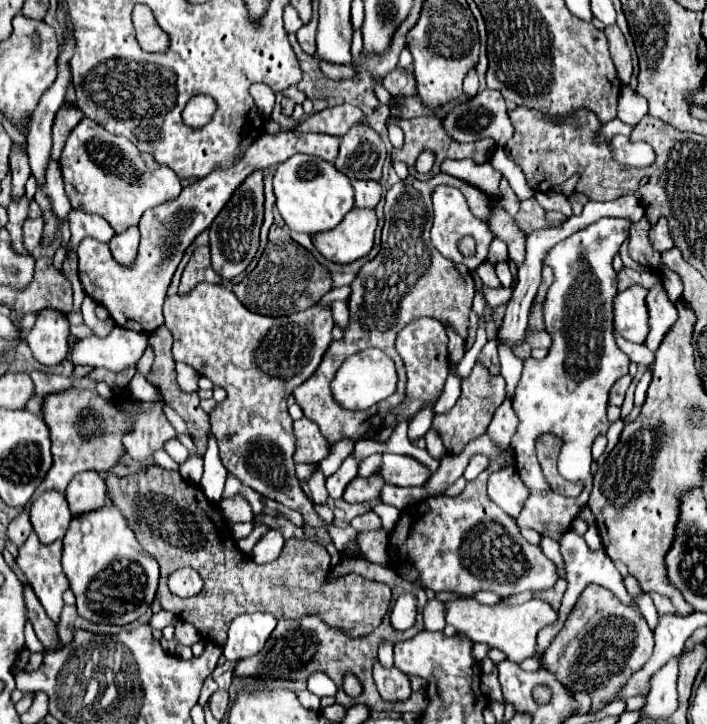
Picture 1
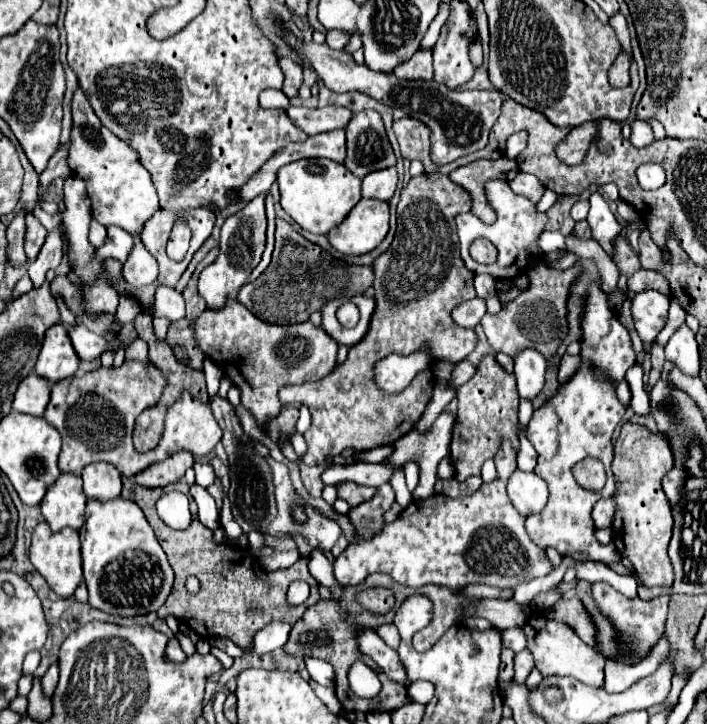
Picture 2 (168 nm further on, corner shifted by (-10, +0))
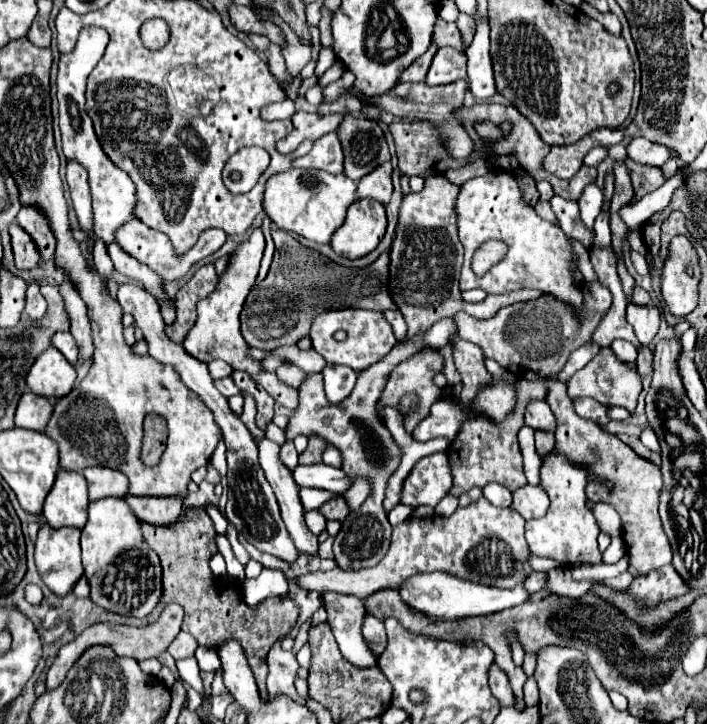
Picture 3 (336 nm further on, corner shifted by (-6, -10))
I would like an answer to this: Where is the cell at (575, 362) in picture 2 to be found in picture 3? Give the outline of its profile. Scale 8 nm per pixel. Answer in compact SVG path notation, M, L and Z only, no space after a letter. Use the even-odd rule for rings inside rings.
M600 348L600 352L582 368L578 370L570 380L568 380L568 396L578 398L578 396L590 396L606 406L622 406L628 412L634 412L638 396L642 392L642 380L638 374L636 364L622 362L616 358L616 354L610 348Z

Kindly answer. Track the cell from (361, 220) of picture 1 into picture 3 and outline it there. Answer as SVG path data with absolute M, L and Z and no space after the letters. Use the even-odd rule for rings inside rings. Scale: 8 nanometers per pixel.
M356 200L348 208L346 222L334 232L332 248L344 258L370 254L386 232L386 210L376 200Z

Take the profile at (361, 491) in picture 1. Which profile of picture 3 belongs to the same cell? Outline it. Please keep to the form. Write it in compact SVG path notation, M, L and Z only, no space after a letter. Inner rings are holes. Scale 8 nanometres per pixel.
M342 496L338 498L332 498L328 500L326 504L322 504L318 508L318 512L326 518L326 520L338 520L338 522L344 522L344 518L348 516L348 506L346 506L346 500Z

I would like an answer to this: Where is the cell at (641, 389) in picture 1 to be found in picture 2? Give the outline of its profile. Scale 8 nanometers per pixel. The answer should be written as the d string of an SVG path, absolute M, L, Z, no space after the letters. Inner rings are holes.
M672 298L672 302L670 302L670 316L668 316L668 324L666 324L666 328L658 334L656 342L658 342L659 345L664 346L664 344L668 342L668 338L674 334L674 330L684 322L684 318L686 318L684 308L678 304L678 300L674 300L674 298Z

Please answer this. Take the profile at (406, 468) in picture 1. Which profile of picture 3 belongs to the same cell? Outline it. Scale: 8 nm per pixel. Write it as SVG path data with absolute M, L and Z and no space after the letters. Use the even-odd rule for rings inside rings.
M324 462L310 464L310 466L300 464L294 468L292 476L300 488L304 488L304 486L306 488L324 488L330 492L344 494L352 486L352 482L344 474L344 470L334 468L334 466L326 466Z

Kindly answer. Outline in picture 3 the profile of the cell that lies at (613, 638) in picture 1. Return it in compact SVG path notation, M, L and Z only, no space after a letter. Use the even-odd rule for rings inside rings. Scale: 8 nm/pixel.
M668 564L660 570L648 572L646 576L638 576L628 592L646 604L656 604L660 600L682 596L684 592L688 592L688 584L684 582L684 578L680 578L680 574L676 574L676 568Z

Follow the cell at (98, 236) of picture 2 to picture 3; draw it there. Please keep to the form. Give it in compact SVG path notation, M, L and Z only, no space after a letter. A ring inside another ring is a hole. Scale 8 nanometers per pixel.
M96 240L96 244L94 244L94 268L100 274L100 278L104 278L104 280L112 278L114 266L112 266L112 260L106 252L106 244L102 240Z

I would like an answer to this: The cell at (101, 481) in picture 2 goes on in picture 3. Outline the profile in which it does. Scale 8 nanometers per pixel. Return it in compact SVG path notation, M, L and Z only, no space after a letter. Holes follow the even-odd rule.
M86 468L84 476L90 486L90 500L100 498L124 498L128 494L128 478L120 470L112 468Z

